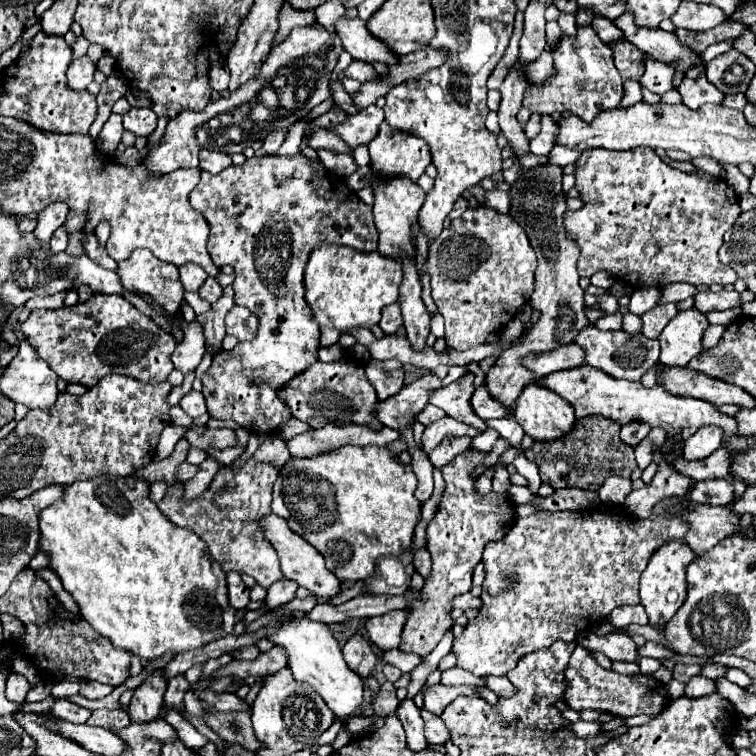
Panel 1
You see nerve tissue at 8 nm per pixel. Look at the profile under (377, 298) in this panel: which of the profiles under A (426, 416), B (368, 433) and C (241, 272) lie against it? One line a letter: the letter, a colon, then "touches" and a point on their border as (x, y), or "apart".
A: apart
B: apart
C: touches (304, 283)

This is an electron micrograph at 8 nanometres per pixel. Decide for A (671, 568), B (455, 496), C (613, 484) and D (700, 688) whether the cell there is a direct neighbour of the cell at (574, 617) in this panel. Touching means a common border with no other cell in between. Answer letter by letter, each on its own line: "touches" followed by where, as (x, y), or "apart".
A: touches (648, 562)
B: touches (497, 539)
C: touches (612, 504)
D: apart

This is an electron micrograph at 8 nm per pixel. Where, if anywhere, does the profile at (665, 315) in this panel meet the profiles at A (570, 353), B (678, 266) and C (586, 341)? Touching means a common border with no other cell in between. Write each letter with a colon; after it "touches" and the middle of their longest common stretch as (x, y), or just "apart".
A: apart
B: apart
C: touches (647, 337)

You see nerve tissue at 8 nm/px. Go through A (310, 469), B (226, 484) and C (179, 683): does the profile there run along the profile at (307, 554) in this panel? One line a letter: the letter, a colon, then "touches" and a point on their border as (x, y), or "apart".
A: touches (309, 546)
B: touches (271, 543)
C: apart

